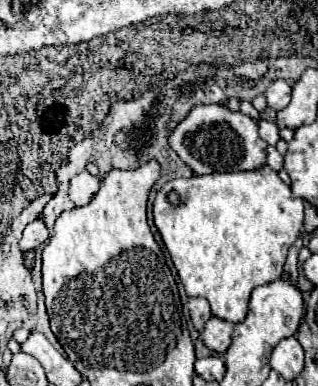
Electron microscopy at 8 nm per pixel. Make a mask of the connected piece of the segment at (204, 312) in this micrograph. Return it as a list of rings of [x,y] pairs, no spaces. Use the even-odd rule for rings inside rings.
[[[189,298],[189,314],[191,314],[193,326],[201,332],[203,326],[205,326],[205,322],[211,318],[209,302],[205,298]]]

